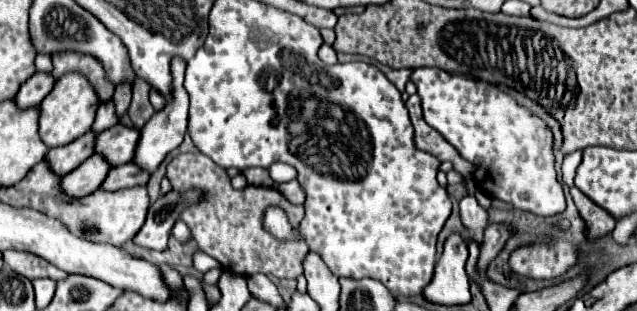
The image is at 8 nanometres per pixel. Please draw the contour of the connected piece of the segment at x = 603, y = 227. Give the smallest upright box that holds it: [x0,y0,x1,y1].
[570,187,616,241]

